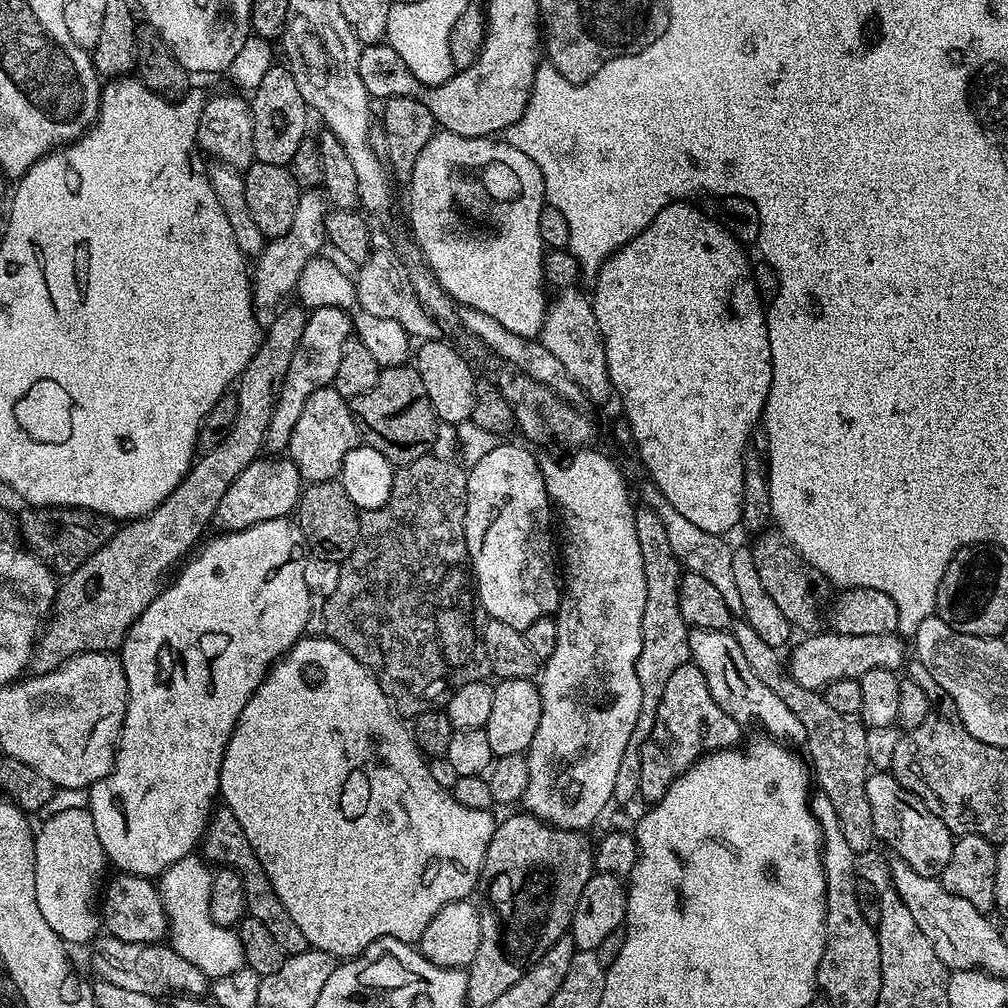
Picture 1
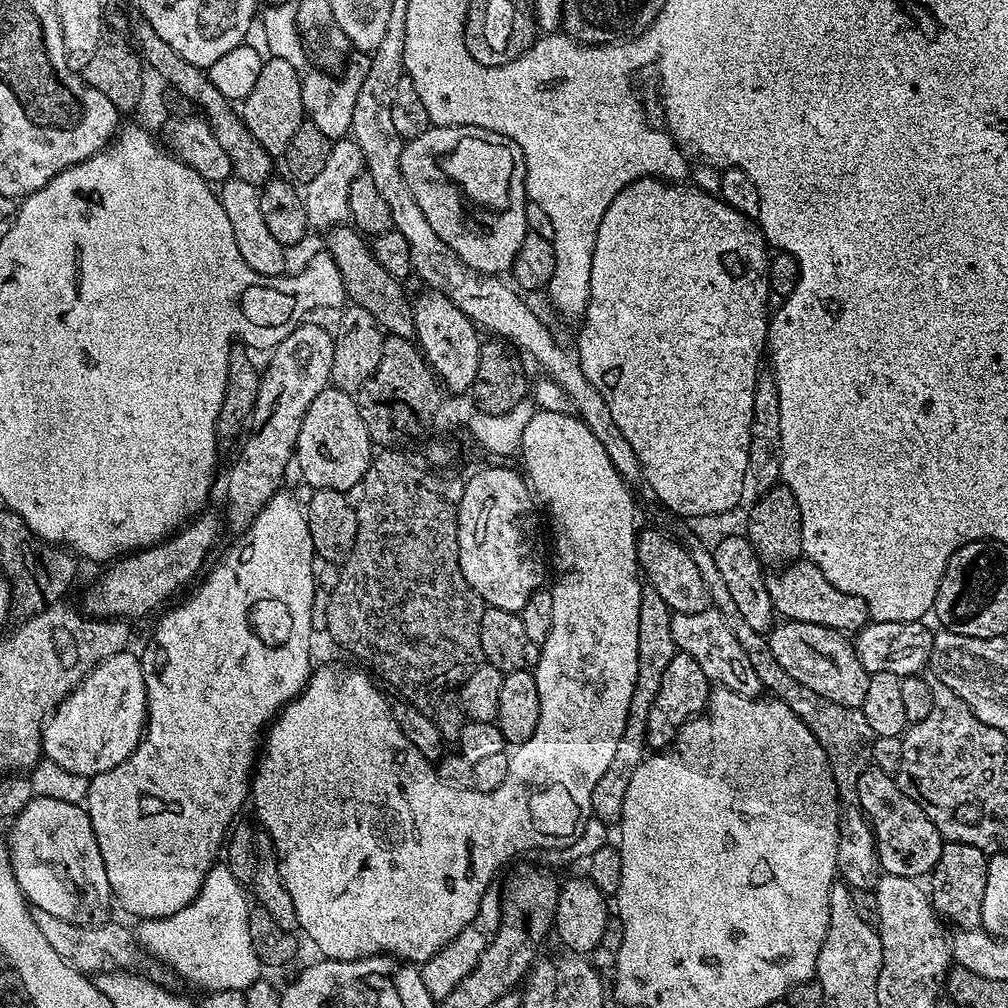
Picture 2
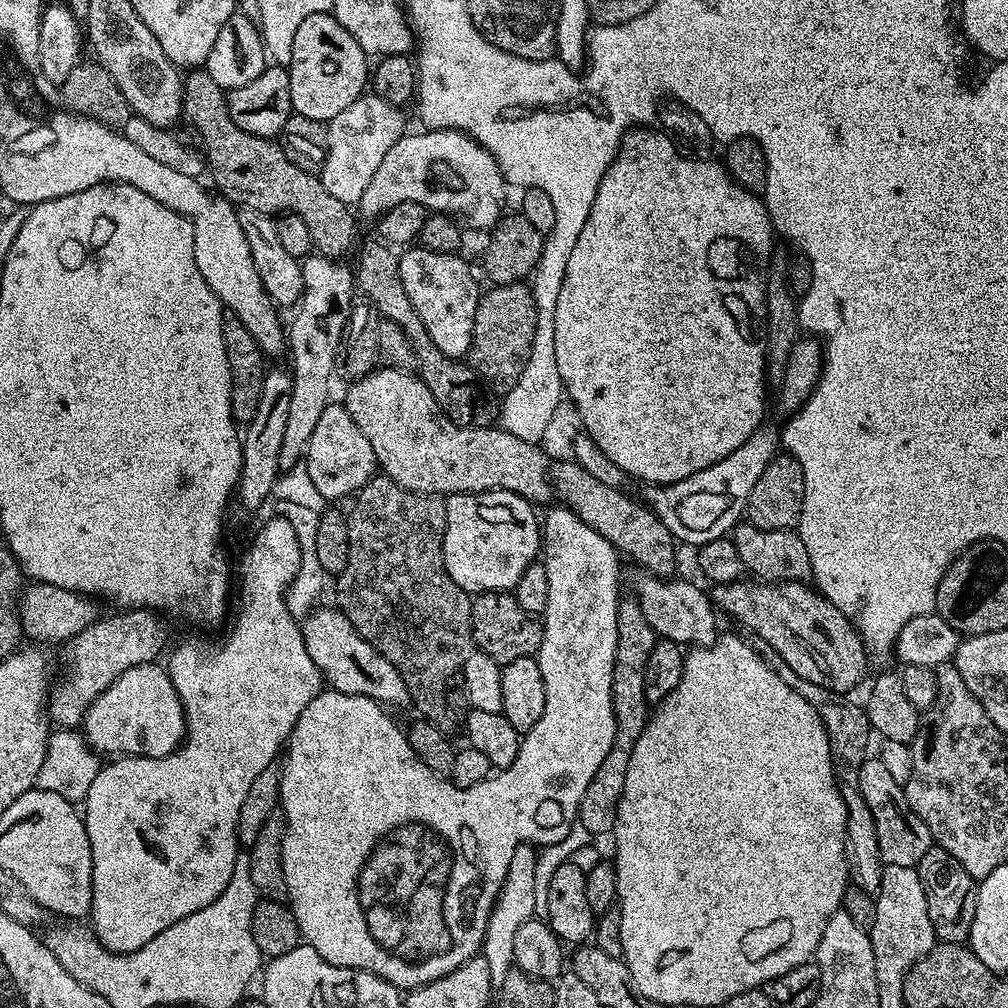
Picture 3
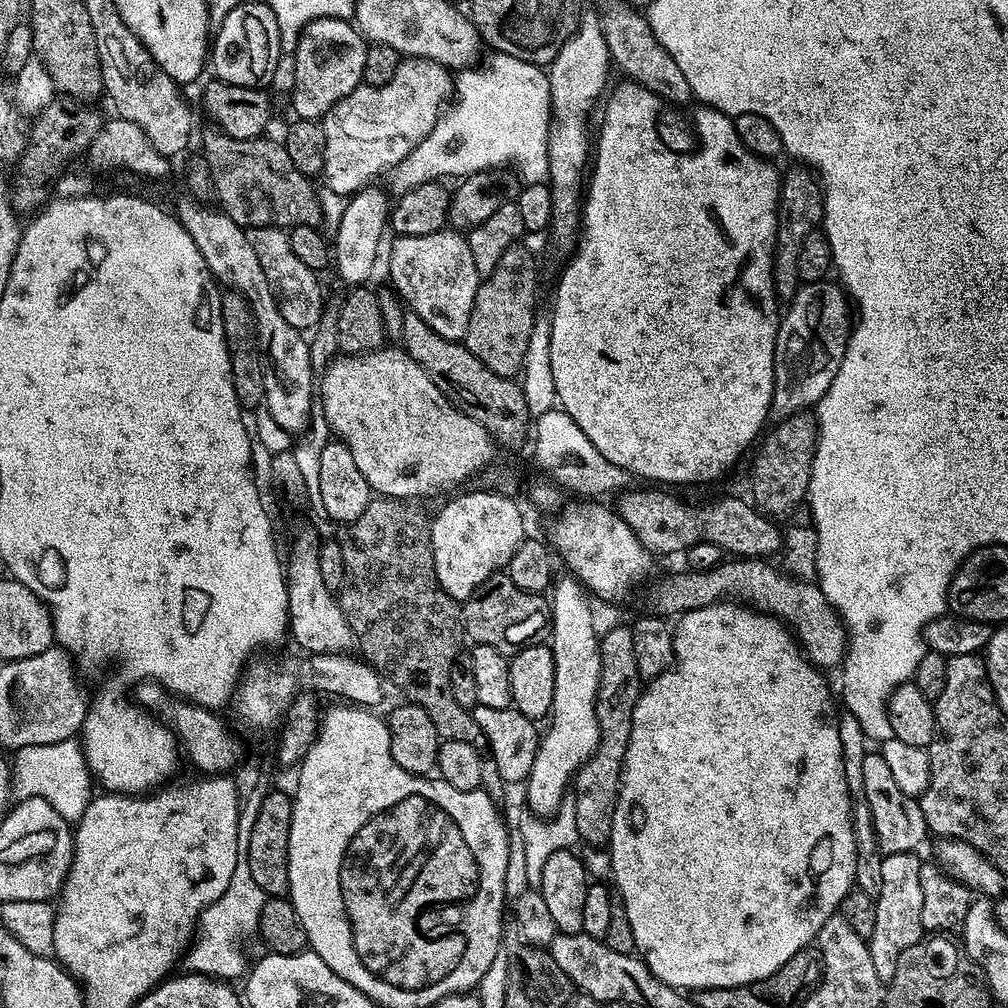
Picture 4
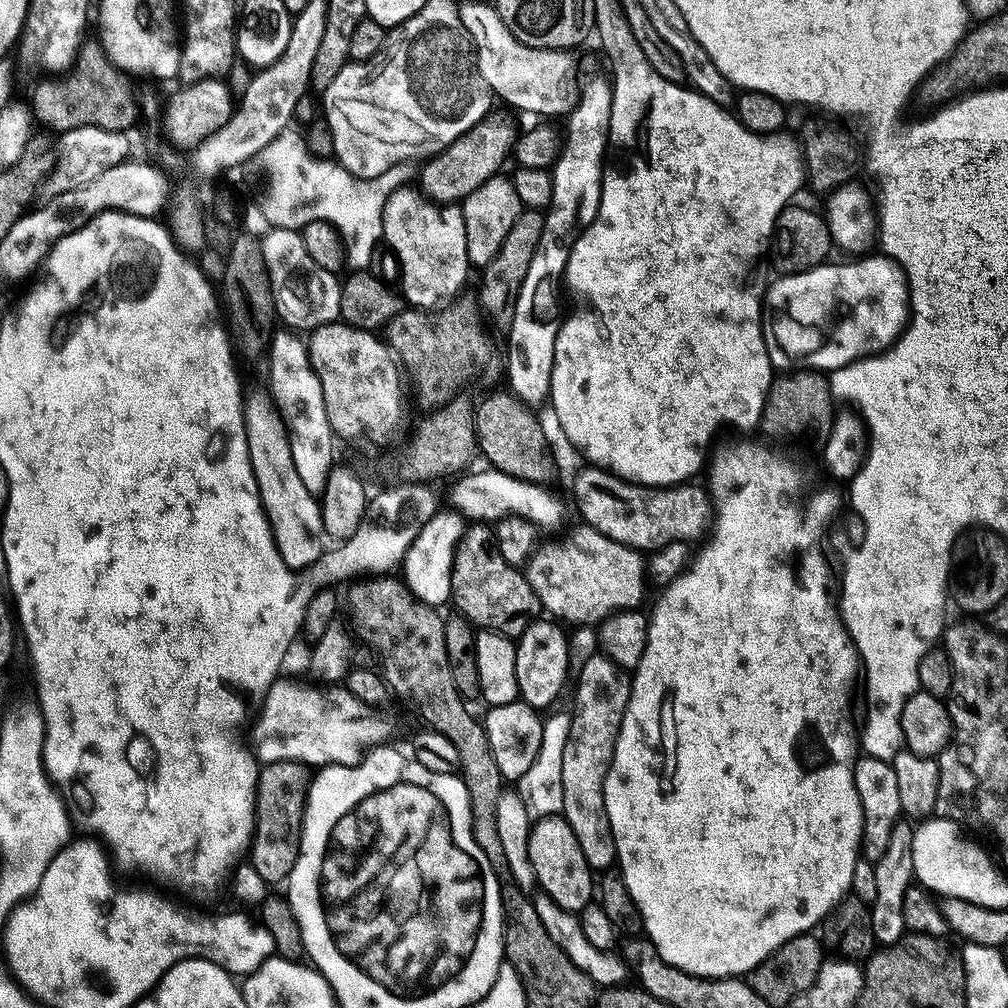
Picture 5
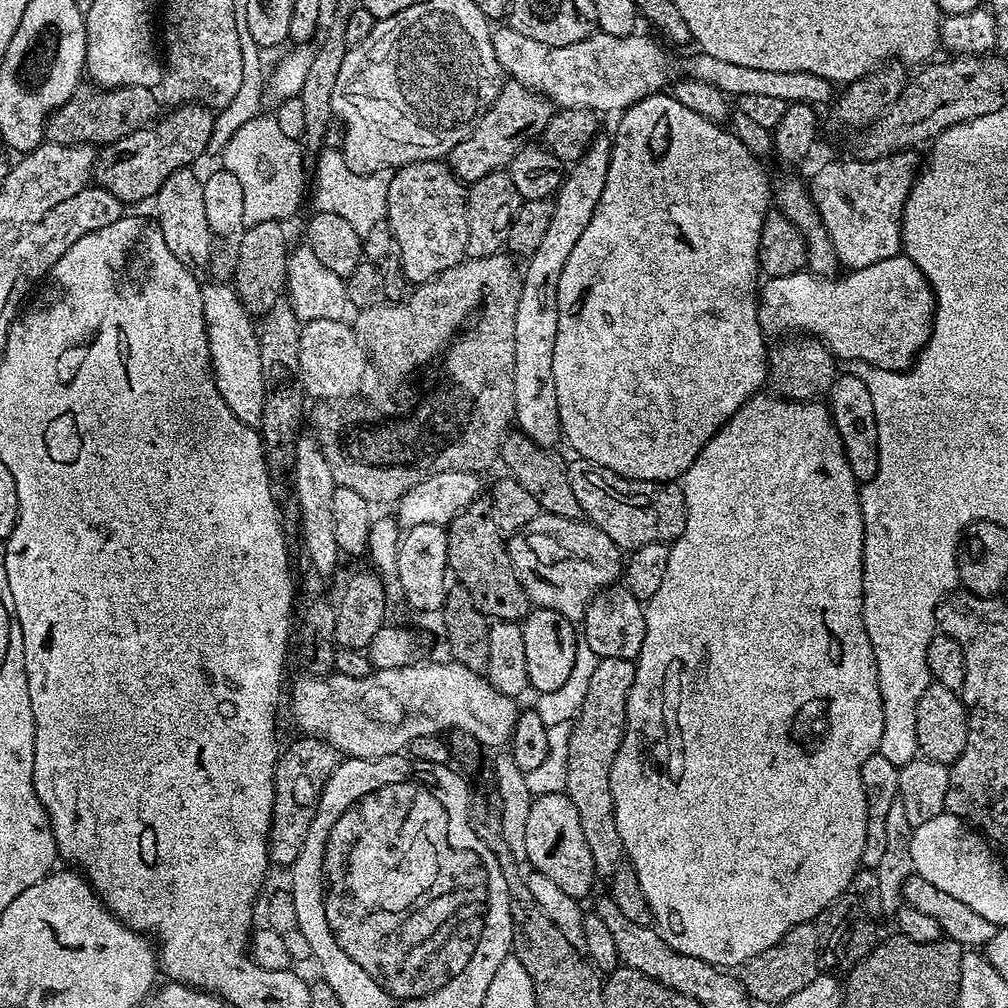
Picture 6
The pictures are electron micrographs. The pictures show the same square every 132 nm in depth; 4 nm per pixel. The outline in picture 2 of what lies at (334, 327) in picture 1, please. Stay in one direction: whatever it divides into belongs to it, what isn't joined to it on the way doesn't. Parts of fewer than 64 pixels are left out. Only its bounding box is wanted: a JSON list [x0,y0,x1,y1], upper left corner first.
[222,323,336,534]

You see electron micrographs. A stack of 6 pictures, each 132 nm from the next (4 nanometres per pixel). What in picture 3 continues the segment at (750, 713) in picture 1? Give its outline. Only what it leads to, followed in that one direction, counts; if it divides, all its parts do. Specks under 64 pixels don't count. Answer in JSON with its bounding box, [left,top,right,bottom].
[634,574,717,646]

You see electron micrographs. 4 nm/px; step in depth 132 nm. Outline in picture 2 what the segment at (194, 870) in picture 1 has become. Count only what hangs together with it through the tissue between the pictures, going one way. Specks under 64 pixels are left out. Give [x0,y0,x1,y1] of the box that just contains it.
[138,866,262,992]

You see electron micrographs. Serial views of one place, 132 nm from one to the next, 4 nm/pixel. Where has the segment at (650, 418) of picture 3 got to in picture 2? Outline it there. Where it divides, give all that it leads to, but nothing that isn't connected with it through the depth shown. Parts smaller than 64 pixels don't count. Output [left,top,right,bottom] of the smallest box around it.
[574,176,770,518]

